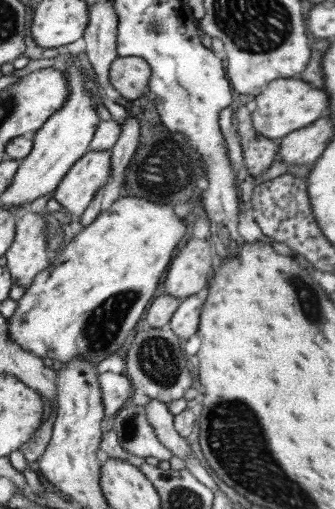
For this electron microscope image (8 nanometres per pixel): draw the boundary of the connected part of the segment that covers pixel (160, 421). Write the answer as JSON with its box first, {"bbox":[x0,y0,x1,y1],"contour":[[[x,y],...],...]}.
{"bbox":[144,399,191,460],"contour":[[[151,399],[144,406],[145,418],[155,431],[155,438],[159,444],[167,448],[175,457],[184,460],[186,455],[191,454],[190,446],[185,438],[181,438],[174,430],[171,413],[161,401]]]}

